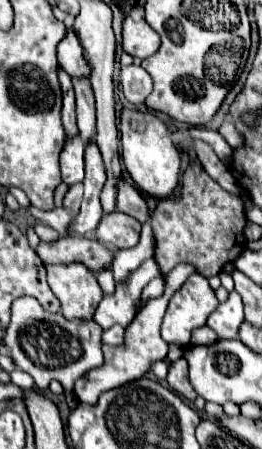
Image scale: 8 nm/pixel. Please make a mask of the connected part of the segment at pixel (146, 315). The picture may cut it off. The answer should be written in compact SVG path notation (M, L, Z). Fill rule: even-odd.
M177 265L167 277L165 277L165 293L163 297L155 297L155 299L149 299L141 311L137 313L137 317L133 319L133 323L125 329L125 343L121 347L111 347L111 345L103 345L103 353L105 353L105 363L93 371L89 371L87 375L83 375L81 379L75 381L75 395L79 397L79 401L83 403L89 403L89 405L95 405L99 395L103 391L109 391L109 389L115 389L119 385L125 385L133 379L139 379L143 377L147 371L149 371L149 365L151 361L155 359L165 359L167 355L167 343L163 341L159 329L161 329L161 319L165 315L165 309L167 309L167 303L171 299L171 295L185 283L185 279L193 273L195 269L191 265Z

